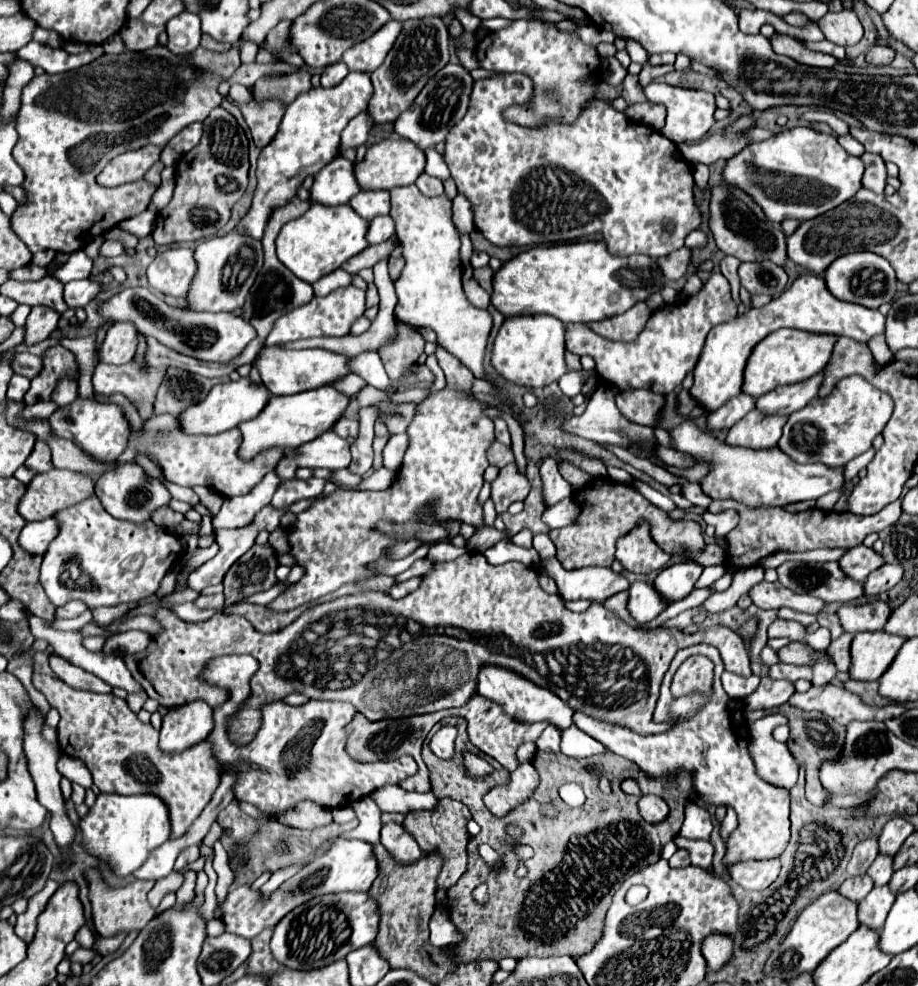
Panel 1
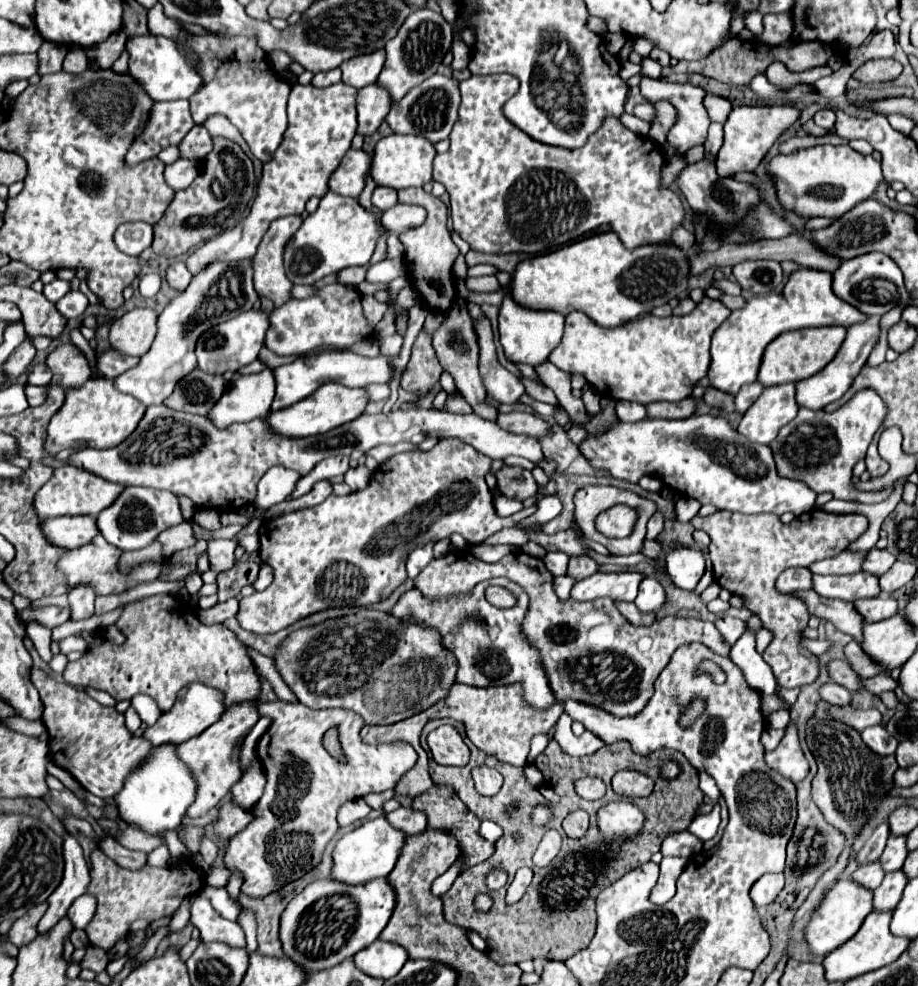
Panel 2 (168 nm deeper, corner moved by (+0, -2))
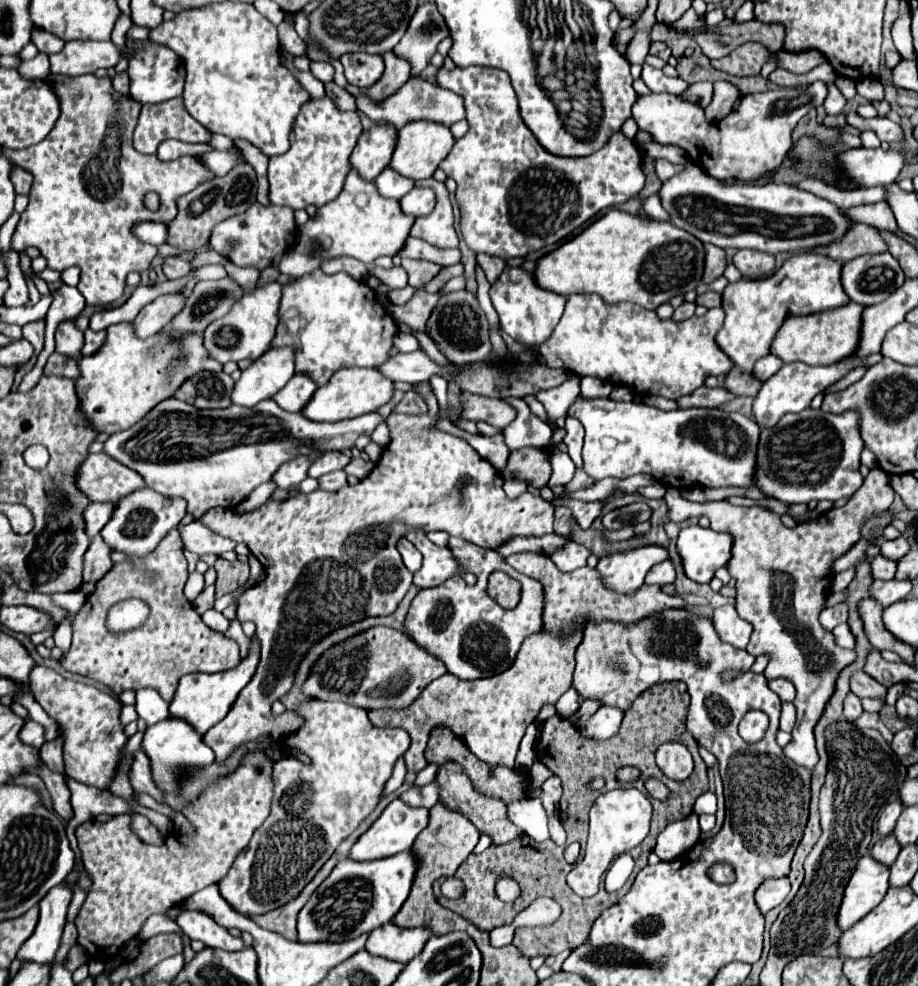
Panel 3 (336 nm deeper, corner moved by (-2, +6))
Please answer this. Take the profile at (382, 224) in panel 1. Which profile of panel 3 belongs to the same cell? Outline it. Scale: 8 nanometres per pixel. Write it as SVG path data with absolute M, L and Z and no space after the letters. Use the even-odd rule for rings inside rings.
M411 189L401 201L401 211L405 215L423 217L435 209L435 193L431 189Z

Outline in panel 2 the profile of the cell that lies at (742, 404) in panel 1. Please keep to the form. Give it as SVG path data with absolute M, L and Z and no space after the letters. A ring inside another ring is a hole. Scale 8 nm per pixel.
M755 381L755 383L751 383L751 385L743 385L743 389L737 393L737 397L735 397L735 405L737 405L737 411L739 413L745 413L747 409L749 409L749 405L751 403L755 403L755 399L763 393L763 385L759 383L759 381Z

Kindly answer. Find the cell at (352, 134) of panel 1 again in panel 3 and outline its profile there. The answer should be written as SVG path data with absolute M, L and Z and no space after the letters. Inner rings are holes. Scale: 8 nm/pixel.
M389 51L383 55L383 61L385 61L385 71L377 83L373 83L371 87L363 87L363 89L348 85L347 91L355 97L369 97L371 101L383 101L385 97L393 95L403 83L409 81L409 69L411 67L405 59L401 59Z

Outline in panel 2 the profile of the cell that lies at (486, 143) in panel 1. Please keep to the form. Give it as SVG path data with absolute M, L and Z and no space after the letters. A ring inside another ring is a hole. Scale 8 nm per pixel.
M471 75L459 83L459 119L451 131L451 149L435 157L433 179L443 183L451 197L453 229L479 253L531 253L541 255L605 225L613 229L627 249L647 243L669 243L671 231L685 217L677 193L659 189L659 173L665 155L651 139L639 137L621 125L619 119L605 119L603 127L589 137L581 149L551 147L533 141L503 115L503 103L517 93L519 81L513 75Z

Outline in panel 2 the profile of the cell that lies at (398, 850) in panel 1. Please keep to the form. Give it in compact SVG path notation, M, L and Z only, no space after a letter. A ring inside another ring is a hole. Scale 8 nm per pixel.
M399 807L391 813L387 813L387 819L391 825L399 827L407 835L417 835L419 831L427 829L427 815L421 811L415 811L413 807Z

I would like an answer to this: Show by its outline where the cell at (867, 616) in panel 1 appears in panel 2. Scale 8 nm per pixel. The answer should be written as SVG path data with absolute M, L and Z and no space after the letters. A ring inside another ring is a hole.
M869 597L855 601L857 611L863 615L867 623L889 619L897 613L897 601L893 597Z

